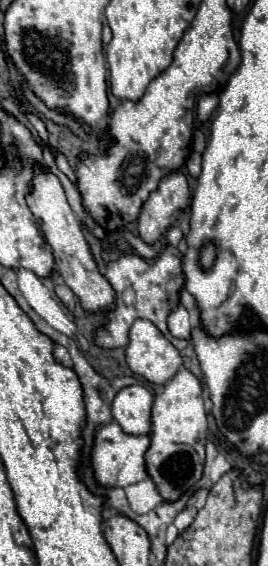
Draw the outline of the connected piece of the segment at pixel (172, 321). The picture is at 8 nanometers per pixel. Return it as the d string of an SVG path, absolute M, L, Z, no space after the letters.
M179 304L171 316L169 316L169 330L173 336L177 338L187 338L189 340L189 334L191 334L192 325L189 324L189 314L187 310Z

